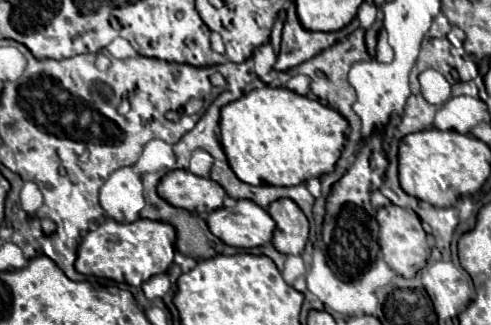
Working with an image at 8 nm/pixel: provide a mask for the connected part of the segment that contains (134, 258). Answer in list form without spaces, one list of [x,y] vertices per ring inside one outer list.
[[[106,219],[96,231],[88,231],[80,243],[76,271],[82,275],[106,277],[118,283],[128,283],[140,287],[152,275],[166,273],[174,259],[174,243],[176,231],[168,223],[138,219],[134,223],[116,223],[114,219]]]

